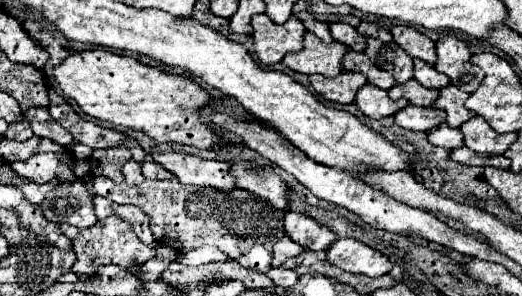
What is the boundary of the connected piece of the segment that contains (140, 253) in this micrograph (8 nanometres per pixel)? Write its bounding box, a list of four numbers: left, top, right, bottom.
[60,216,155,274]

